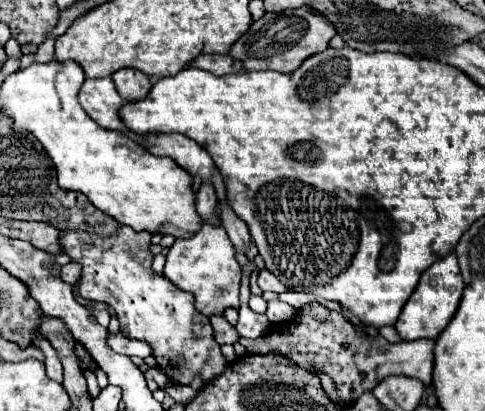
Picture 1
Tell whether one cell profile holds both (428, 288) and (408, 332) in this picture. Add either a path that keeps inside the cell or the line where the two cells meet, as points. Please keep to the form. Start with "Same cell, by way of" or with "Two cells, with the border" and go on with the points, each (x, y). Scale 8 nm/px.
Same cell, by way of (424, 313)

